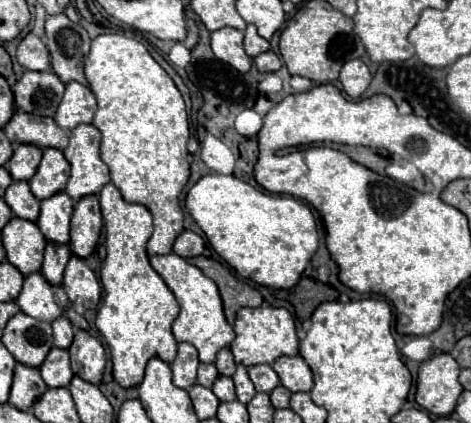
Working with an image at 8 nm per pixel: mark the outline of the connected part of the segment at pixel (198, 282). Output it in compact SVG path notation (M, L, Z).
M175 253L161 255L161 257L151 257L149 261L151 261L151 267L161 275L161 279L173 291L173 295L179 301L179 307L181 307L179 317L173 323L175 339L179 343L181 341L191 343L199 351L199 361L201 363L213 363L217 351L223 349L223 347L229 347L231 341L235 339L235 331L223 315L223 305L221 305L217 285L209 277L205 277L201 273L201 269L187 263L183 257L175 255Z

